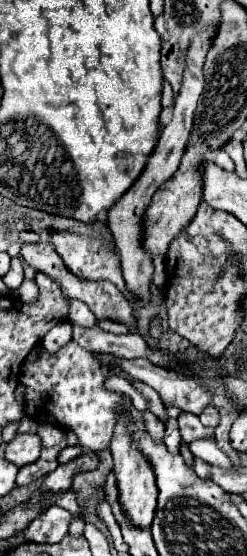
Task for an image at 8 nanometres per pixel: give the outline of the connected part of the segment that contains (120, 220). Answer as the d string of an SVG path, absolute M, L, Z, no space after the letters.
M204 31L198 33L198 37L192 41L190 49L188 49L188 61L186 61L186 69L184 69L184 81L182 81L182 89L178 93L178 99L174 103L174 117L172 121L160 131L158 143L152 151L152 155L148 157L148 163L144 167L144 171L140 173L140 177L134 181L134 185L120 197L120 201L116 201L116 205L108 211L108 221L110 221L110 231L114 235L116 241L116 249L118 255L122 259L122 273L124 273L124 281L126 281L126 291L134 297L134 303L138 307L148 307L150 305L150 285L152 285L152 273L154 273L154 265L152 265L152 257L142 249L140 243L140 223L142 223L142 215L144 209L148 207L154 191L166 181L170 179L170 175L178 169L180 159L184 155L186 149L186 139L192 131L192 117L194 117L194 109L198 105L198 99L202 95L202 87L204 87L204 77L202 77L202 65L206 59L206 53L212 45L212 37L214 33Z

